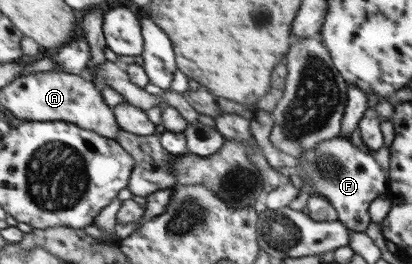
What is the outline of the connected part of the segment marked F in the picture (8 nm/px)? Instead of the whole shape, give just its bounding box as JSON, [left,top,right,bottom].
[290,136,386,232]

